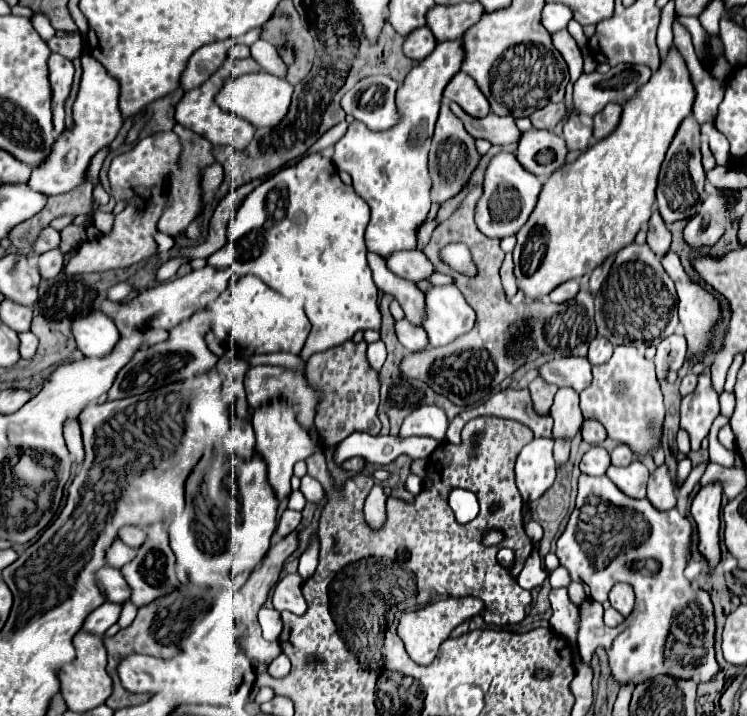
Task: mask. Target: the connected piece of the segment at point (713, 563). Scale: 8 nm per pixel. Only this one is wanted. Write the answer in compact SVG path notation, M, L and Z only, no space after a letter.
M708 484L704 486L692 500L692 518L698 530L698 552L708 562L708 568L714 570L720 564L720 500L722 500L722 486Z

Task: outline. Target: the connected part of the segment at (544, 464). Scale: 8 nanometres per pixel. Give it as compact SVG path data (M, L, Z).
M534 438L516 459L516 484L524 502L540 498L554 482L557 466L552 458L552 439Z

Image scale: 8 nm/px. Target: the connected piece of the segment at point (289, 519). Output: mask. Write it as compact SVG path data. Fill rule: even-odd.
M286 510L286 512L282 514L282 518L280 518L280 522L278 522L278 528L276 528L276 532L278 532L280 536L288 536L290 532L294 532L294 530L298 528L298 524L300 524L300 518L302 518L302 514L300 514L300 512Z

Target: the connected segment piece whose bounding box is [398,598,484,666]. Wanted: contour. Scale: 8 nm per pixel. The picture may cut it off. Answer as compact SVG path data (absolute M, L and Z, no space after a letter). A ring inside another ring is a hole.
M446 598L446 600L438 600L432 602L420 610L412 610L402 614L400 622L398 622L398 636L404 640L406 652L408 656L416 662L416 664L432 664L432 660L438 654L440 644L450 636L450 632L460 626L462 622L482 614L484 604L480 602L480 598Z

